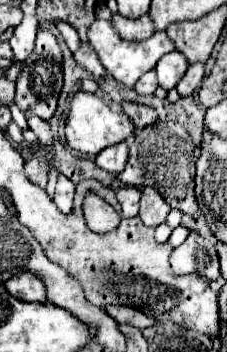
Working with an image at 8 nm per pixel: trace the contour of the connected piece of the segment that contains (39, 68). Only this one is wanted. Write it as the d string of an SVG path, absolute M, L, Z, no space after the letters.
M40 29L38 37L36 37L36 43L34 43L34 51L36 53L26 57L24 69L20 71L20 75L16 79L16 105L22 109L26 119L36 115L36 117L40 117L44 121L50 121L52 115L56 113L58 97L60 97L62 85L64 85L62 49L60 49L56 37L50 31Z

